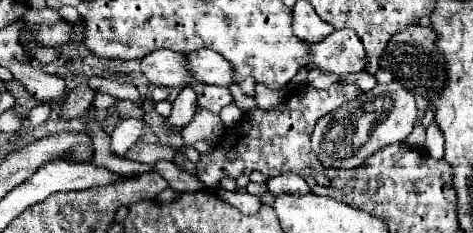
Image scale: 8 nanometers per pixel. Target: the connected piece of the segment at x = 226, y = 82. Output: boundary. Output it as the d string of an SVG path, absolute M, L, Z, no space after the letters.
M199 49L199 51L193 51L191 55L185 55L185 57L189 59L189 69L195 73L195 77L201 83L221 85L221 87L231 87L235 83L233 81L233 67L217 51Z

